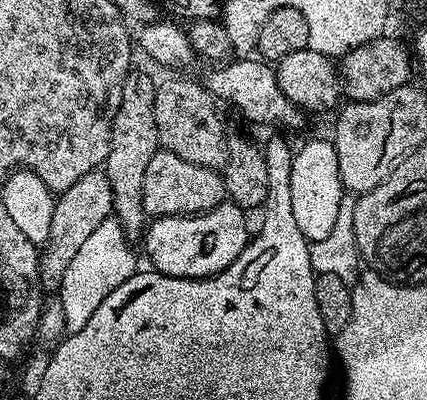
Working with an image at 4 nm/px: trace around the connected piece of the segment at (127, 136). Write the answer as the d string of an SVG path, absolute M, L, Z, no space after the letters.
M139 67L132 68L125 83L121 87L121 107L117 107L117 115L113 119L111 138L109 139L109 155L105 162L105 172L109 179L109 187L113 187L114 220L119 220L122 236L135 243L140 240L149 218L143 212L141 186L145 184L145 171L149 167L149 159L161 146L157 135L157 119L153 119L153 99L155 98L156 78L142 73Z

